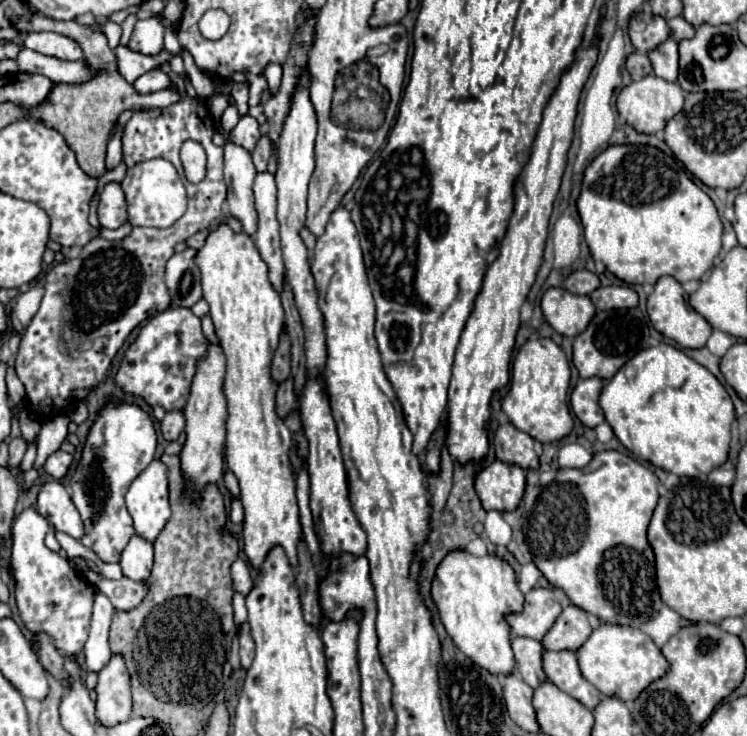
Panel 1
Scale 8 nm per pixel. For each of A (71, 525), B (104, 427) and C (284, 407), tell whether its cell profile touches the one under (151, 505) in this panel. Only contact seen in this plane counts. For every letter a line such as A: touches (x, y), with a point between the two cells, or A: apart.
A: apart
B: touches (127, 492)
C: apart

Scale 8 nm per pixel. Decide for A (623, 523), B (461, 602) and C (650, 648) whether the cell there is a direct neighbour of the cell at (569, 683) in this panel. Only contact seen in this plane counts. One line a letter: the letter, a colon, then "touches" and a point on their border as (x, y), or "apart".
A: apart
B: apart
C: touches (583, 675)

